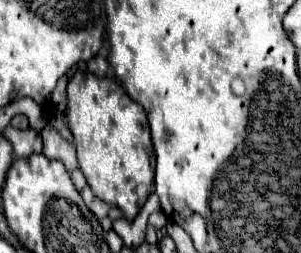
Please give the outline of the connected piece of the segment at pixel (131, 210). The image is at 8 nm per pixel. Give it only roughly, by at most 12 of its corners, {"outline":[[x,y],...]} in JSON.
{"outline":[[77,70],[67,121],[91,191],[133,221],[155,179],[145,109]]}

